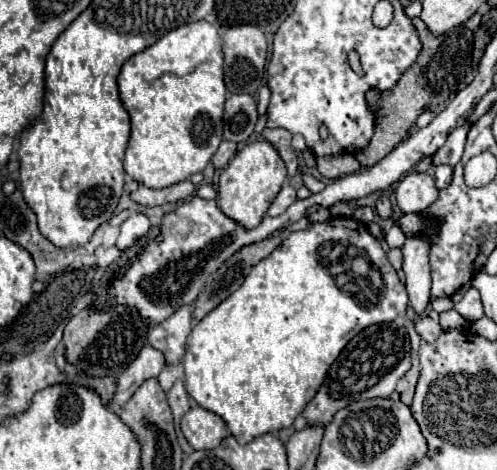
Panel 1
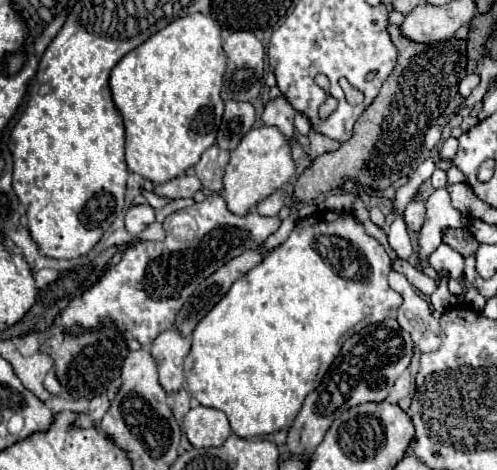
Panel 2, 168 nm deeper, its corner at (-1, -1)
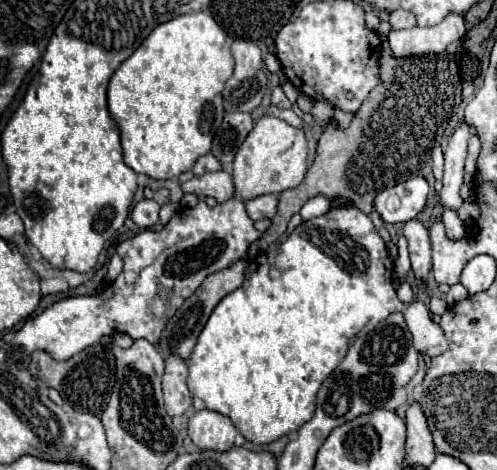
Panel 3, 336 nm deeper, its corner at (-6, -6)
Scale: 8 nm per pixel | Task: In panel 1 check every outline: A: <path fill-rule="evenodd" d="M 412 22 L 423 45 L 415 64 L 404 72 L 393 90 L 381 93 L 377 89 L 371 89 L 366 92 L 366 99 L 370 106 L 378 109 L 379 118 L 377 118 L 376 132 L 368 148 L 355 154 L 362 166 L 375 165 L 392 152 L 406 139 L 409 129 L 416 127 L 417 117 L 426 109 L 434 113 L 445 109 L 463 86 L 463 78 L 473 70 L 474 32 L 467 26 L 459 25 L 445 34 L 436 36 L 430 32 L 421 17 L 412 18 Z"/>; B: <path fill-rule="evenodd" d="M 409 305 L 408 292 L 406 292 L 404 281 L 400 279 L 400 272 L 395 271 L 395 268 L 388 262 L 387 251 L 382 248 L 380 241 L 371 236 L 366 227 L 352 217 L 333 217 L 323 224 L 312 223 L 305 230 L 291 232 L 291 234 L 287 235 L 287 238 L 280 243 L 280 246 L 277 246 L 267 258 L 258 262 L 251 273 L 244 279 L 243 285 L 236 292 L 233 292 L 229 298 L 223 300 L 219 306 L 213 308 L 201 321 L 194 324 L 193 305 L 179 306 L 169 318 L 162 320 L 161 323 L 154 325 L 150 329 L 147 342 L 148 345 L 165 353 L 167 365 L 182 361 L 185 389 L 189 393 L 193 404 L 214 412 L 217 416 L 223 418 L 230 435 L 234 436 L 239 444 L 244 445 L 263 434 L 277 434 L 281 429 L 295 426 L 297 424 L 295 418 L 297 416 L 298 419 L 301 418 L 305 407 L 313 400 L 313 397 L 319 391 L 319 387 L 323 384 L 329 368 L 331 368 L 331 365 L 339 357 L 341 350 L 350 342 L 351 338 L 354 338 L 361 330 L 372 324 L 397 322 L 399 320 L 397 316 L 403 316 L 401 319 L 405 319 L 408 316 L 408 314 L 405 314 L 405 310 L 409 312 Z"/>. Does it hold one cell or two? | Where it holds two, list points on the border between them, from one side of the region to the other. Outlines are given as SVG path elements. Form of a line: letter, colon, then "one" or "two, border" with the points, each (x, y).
A: one
B: two, border (193, 323), (185, 341), (182, 360)

